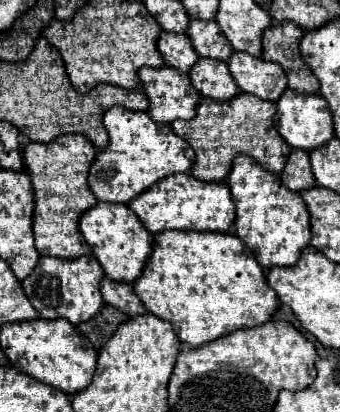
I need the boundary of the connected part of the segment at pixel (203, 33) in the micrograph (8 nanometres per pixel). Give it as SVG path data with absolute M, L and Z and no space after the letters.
M193 19L189 29L187 29L187 35L193 41L195 51L201 57L229 61L229 57L233 53L233 47L227 41L227 37L223 35L223 31L219 29L219 25L215 25L215 21Z

